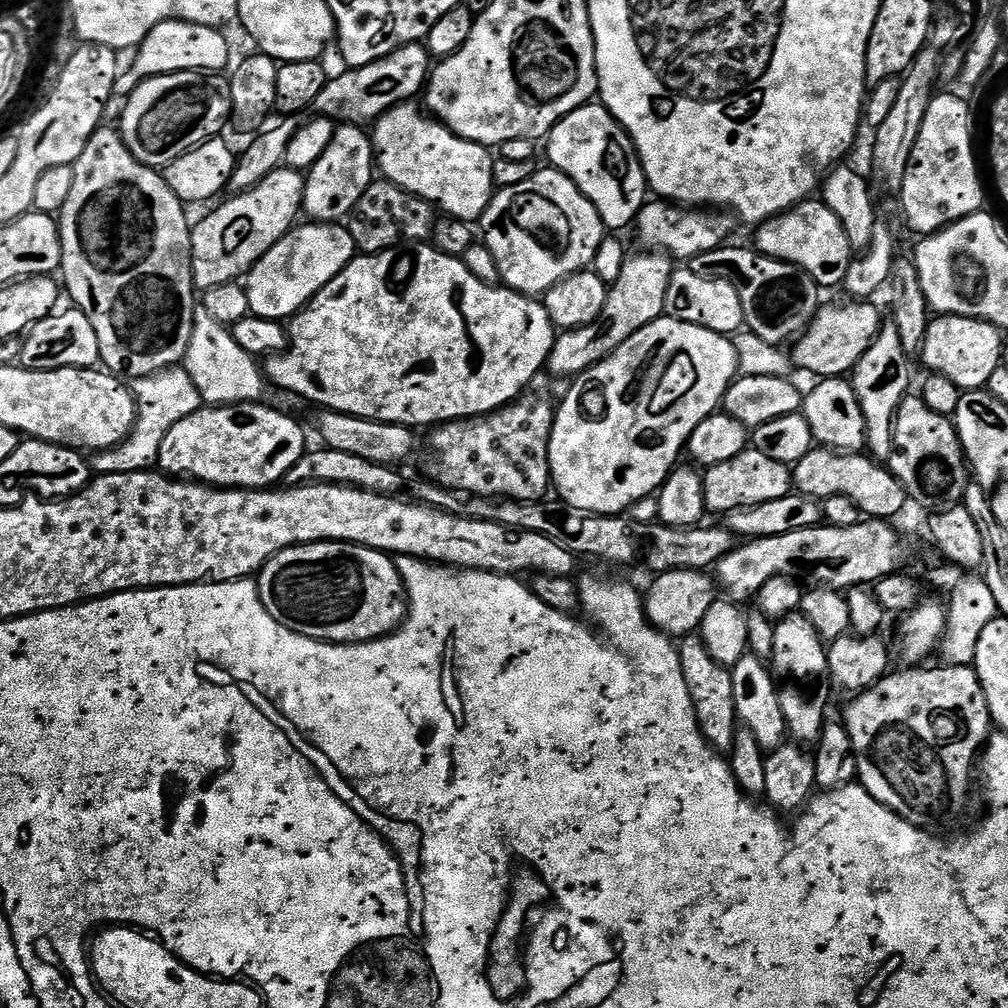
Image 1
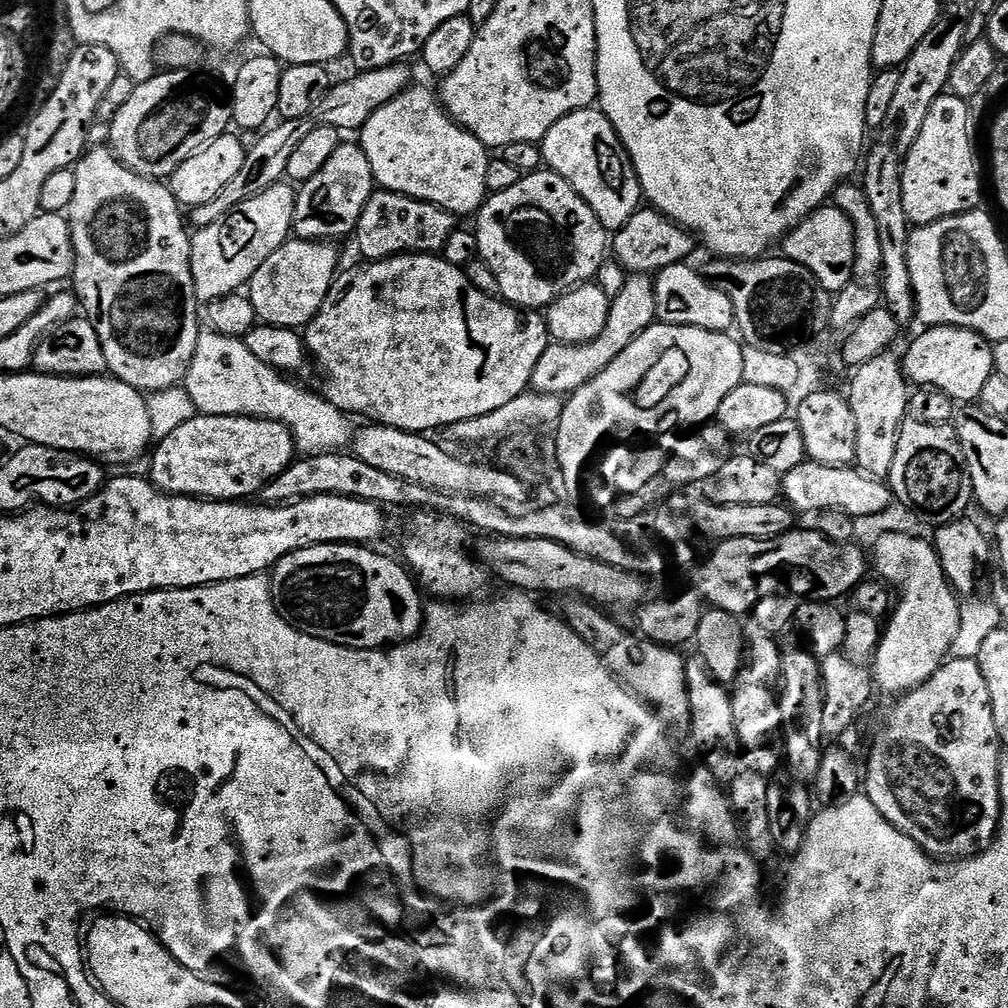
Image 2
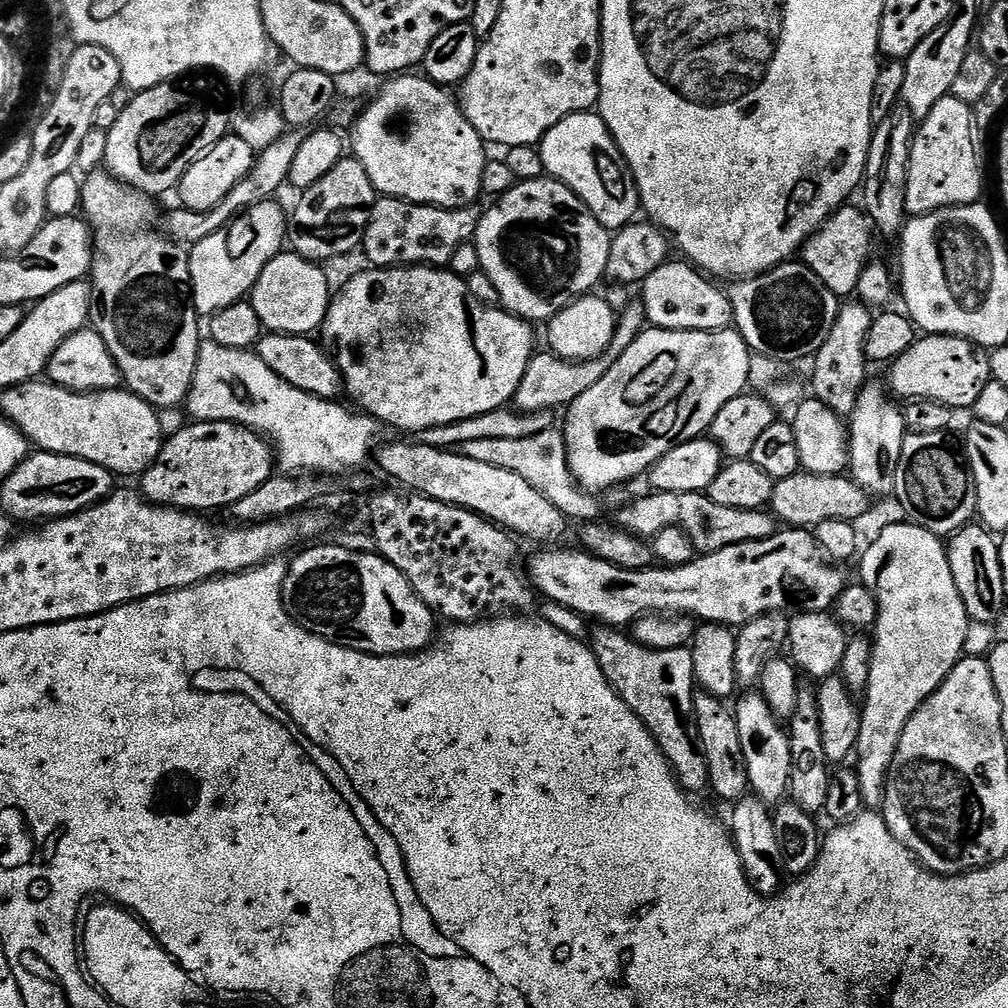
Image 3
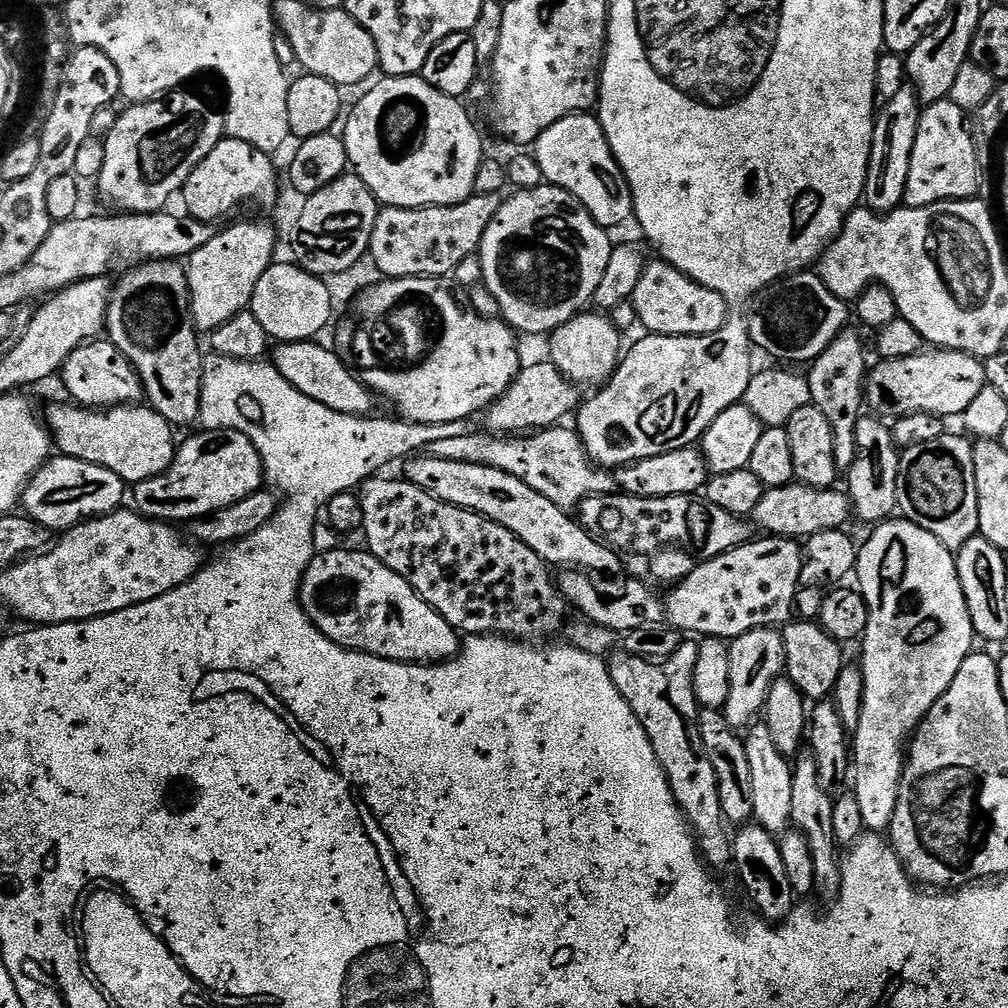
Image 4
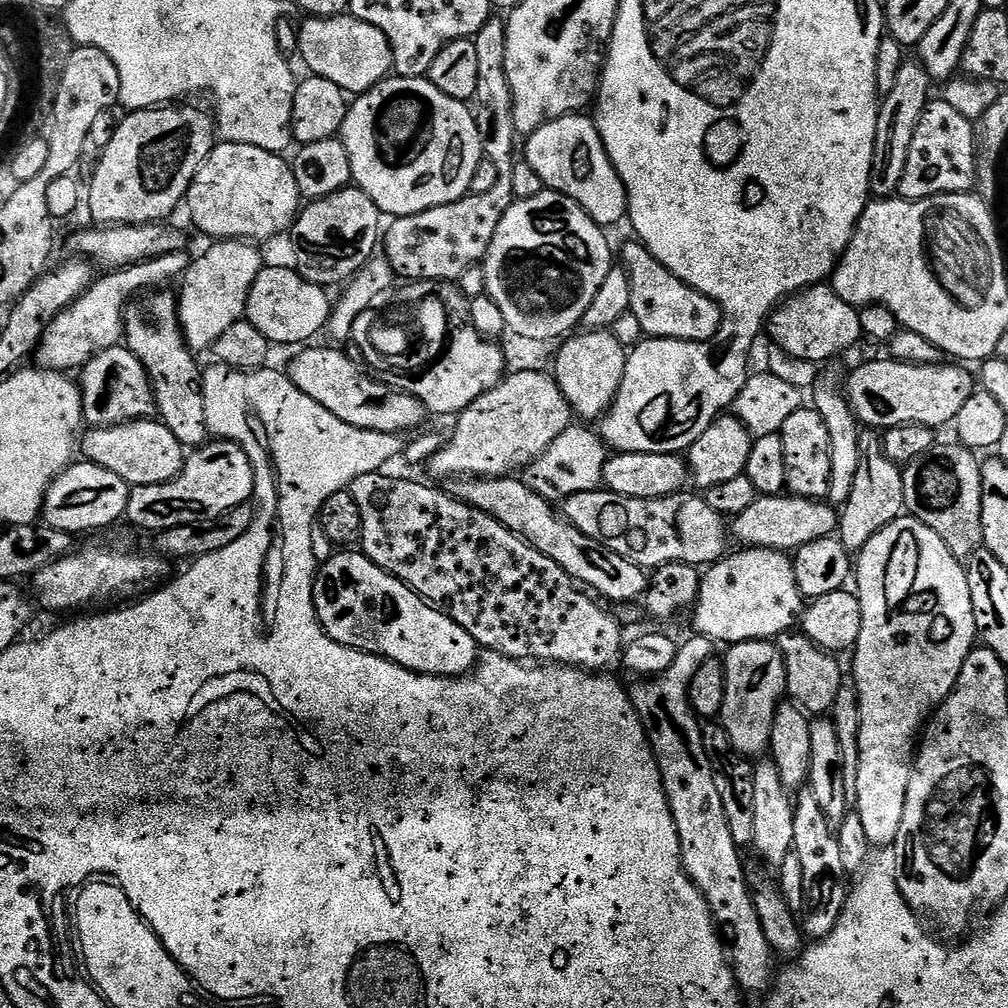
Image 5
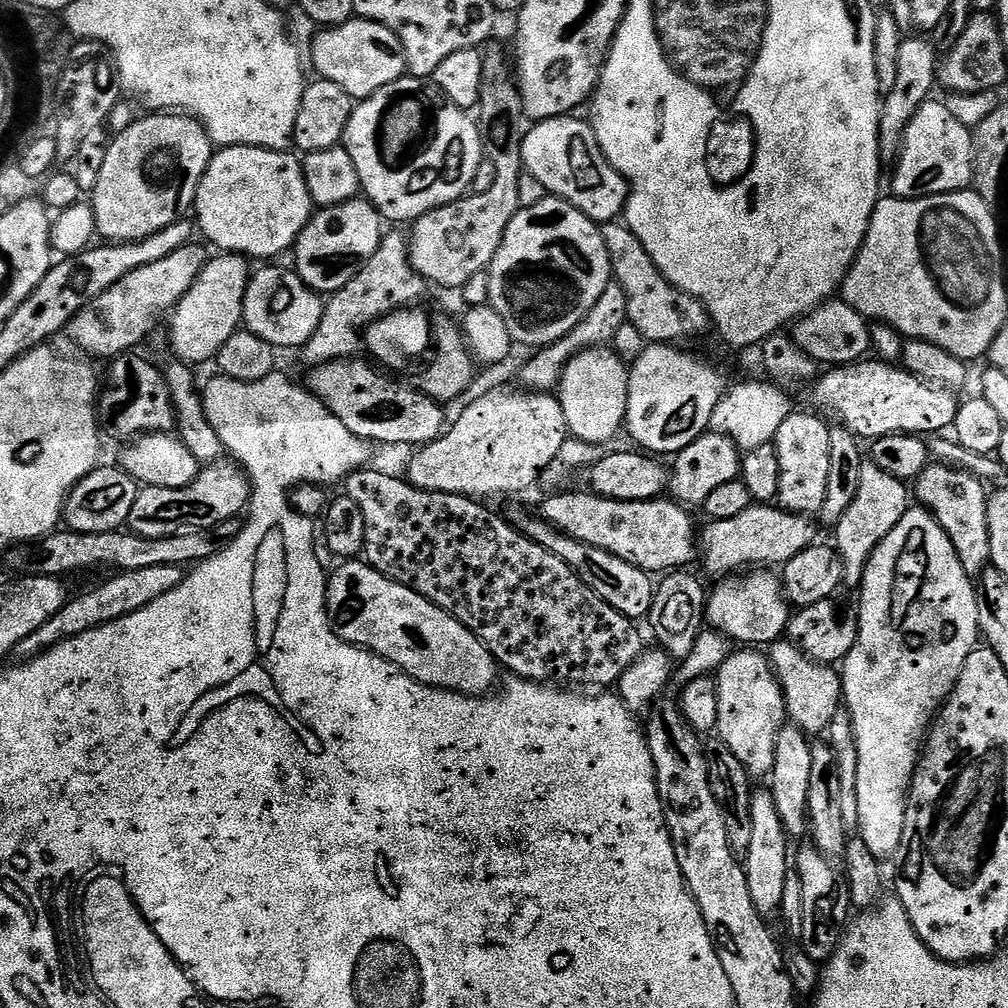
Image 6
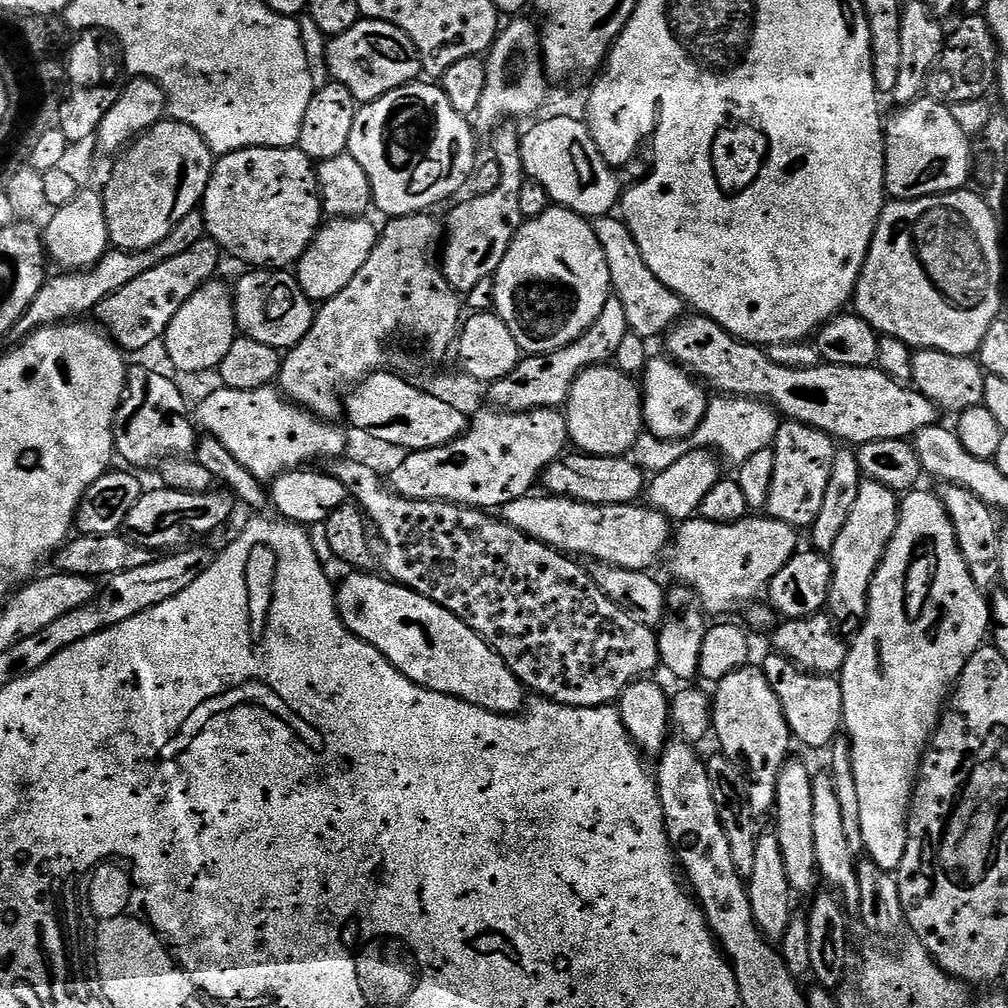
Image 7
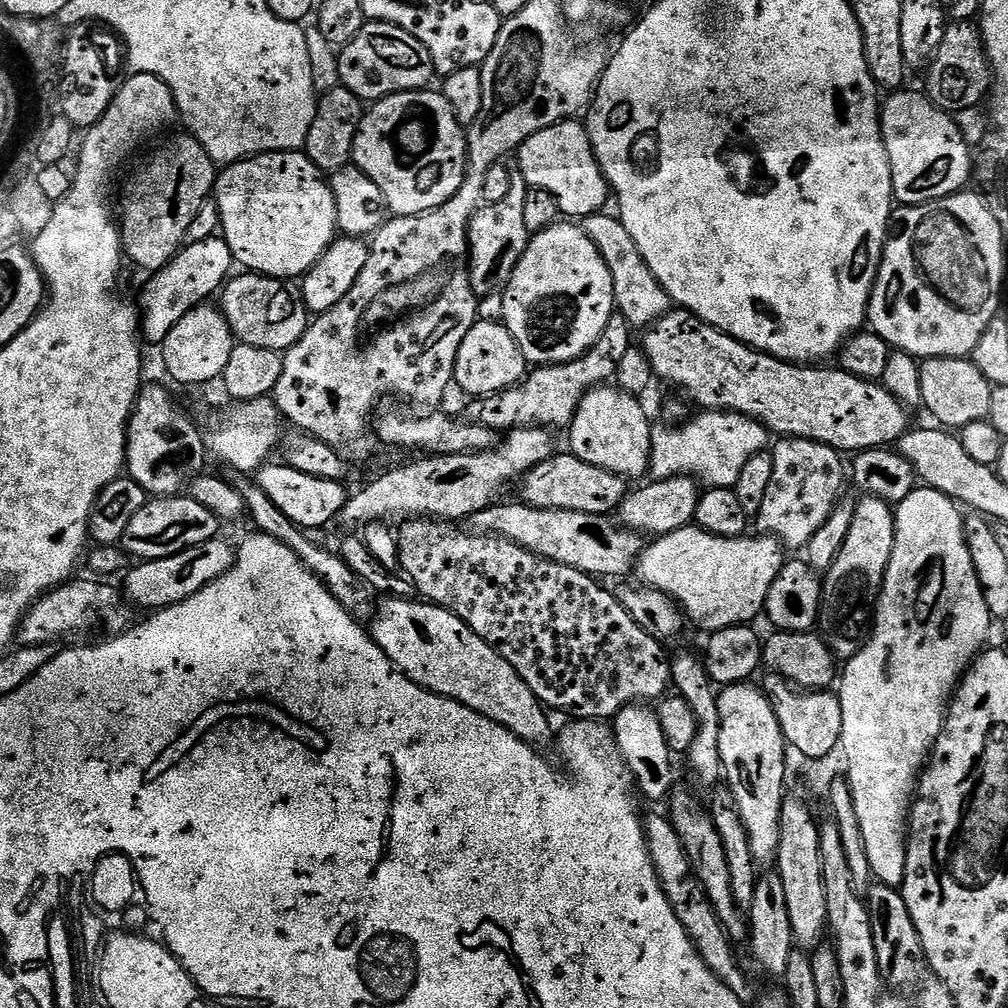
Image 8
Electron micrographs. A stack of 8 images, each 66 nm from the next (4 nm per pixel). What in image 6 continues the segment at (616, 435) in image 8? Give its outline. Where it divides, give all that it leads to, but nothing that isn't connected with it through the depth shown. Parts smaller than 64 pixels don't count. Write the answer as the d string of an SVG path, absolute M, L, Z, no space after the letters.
M608 346L588 348L568 364L558 385L558 399L575 439L608 446L622 432L628 418L629 371L624 359Z

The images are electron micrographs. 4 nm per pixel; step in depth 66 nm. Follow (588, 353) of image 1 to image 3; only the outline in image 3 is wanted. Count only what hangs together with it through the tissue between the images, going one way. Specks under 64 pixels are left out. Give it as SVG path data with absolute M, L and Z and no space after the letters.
M632 302L624 312L619 313L616 333L610 342L608 351L596 360L573 362L555 356L550 350L537 351L532 359L528 361L528 369L516 391L514 397L515 407L521 413L553 411L559 410L558 408L560 410L567 409L568 405L574 403L579 396L586 394L586 390L590 390L590 386L594 386L594 382L598 382L598 378L602 378L606 374L606 370L610 370L612 363L626 349L637 343L636 339L639 338L640 331L643 328L646 328L643 303Z

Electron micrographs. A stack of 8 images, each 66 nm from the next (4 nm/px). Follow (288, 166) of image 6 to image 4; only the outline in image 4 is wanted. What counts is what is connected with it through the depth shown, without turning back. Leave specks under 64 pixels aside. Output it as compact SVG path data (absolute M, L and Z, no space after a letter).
M225 138L198 162L198 166L186 178L182 189L187 215L195 220L220 222L239 204L253 200L260 208L268 208L276 200L276 168L272 165L273 157L267 152L259 152L246 142Z

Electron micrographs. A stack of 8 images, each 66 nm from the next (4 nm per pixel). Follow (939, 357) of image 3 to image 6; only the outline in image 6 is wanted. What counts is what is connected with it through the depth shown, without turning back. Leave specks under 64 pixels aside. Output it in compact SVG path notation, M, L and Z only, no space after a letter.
M865 358L825 372L811 385L811 407L833 421L836 419L861 441L871 442L903 432L940 434L943 428L951 429L955 425L958 407L958 400L952 397L955 395L919 380L896 364L886 364L879 358Z

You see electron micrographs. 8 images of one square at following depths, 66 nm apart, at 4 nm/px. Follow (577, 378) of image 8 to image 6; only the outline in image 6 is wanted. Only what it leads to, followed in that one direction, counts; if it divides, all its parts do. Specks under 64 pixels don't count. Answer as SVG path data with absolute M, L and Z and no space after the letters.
M609 282L602 298L594 302L590 314L570 334L566 334L558 342L547 345L535 353L535 355L522 366L518 377L518 384L521 389L534 392L551 393L560 383L567 366L580 352L587 351L588 348L603 348L611 345L618 330L628 323L628 303L626 294L620 284Z

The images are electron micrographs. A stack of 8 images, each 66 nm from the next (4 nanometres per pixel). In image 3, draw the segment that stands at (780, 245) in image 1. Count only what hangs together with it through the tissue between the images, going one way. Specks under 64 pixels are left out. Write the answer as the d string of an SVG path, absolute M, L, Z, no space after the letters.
M845 206L836 211L829 220L825 222L813 236L805 242L802 249L802 262L814 274L818 274L818 278L822 278L822 282L830 289L830 291L841 298L848 298L853 295L858 286L858 278L862 278L862 270L873 259L872 253L872 236L874 237L874 229L871 220L868 219L868 213L863 207Z

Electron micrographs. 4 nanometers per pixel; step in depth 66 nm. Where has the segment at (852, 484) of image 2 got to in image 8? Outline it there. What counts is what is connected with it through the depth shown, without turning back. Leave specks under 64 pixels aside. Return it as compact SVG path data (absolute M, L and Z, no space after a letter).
M695 526L674 530L665 536L655 537L645 547L636 562L634 576L640 579L639 583L643 587L665 592L672 597L682 609L683 615L691 623L693 620L698 627L705 628L705 633L721 632L724 628L733 628L739 624L751 625L752 619L763 613L770 586L786 563L786 549L775 536L752 535L722 538Z

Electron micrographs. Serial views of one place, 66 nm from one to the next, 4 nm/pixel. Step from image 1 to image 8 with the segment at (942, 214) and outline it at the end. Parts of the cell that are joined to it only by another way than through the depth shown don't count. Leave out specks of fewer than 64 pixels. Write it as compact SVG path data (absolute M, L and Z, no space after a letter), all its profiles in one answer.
M896 90L889 100L883 101L880 109L880 132L884 136L886 154L890 162L892 175L892 194L901 205L925 204L938 198L952 196L961 191L969 183L972 174L972 152L955 119L949 113L937 108L927 95L909 90Z

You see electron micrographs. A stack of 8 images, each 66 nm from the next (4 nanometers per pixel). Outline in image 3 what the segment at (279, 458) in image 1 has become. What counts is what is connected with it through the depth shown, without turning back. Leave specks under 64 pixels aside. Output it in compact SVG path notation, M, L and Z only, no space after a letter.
M201 420L185 423L182 430L161 443L158 458L142 473L138 488L147 503L156 504L160 508L179 508L182 512L212 514L208 512L215 508L226 510L231 504L238 502L238 498L246 498L246 494L258 490L258 486L262 486L262 482L266 482L273 474L274 448L264 437L241 424Z

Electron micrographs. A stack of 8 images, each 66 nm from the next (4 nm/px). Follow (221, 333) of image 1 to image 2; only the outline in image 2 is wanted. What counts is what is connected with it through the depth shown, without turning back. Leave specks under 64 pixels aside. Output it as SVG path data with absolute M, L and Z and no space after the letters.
M211 330L201 331L194 358L188 367L182 387L190 394L197 413L202 416L257 416L263 420L273 420L285 424L296 439L296 451L304 456L336 454L351 445L354 435L353 425L348 425L349 417L324 399L323 395L307 392L296 384L291 384L275 368L260 362L244 345L243 339L223 336Z

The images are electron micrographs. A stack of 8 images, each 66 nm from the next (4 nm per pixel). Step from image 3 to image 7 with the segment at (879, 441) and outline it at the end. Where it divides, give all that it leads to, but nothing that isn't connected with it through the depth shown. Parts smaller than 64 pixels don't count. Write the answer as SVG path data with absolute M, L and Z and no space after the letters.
M864 480L854 501L854 510L850 510L850 518L846 518L846 526L842 526L838 542L834 542L830 553L832 585L826 612L845 633L859 632L868 617L868 591L890 538L894 538L894 530L900 521L900 506L897 493L873 480Z

